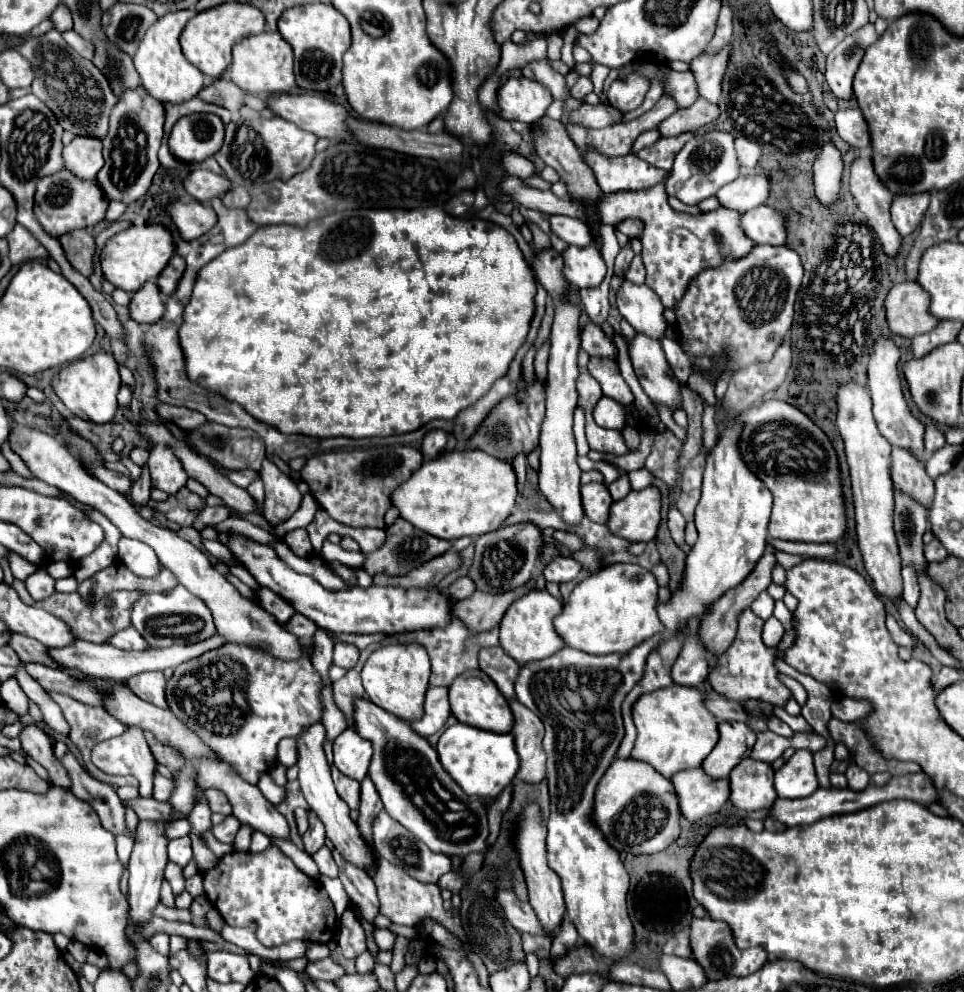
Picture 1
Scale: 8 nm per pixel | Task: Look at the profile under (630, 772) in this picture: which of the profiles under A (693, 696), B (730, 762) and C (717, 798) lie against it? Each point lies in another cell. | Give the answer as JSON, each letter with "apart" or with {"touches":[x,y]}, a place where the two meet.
{"A":{"touches":[650,765]},"B":"apart","C":{"touches":[676,797]}}

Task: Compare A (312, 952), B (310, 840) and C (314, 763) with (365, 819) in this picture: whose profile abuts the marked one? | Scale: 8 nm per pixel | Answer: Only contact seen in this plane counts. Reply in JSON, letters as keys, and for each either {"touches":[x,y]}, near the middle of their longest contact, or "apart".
{"A":"apart","B":"apart","C":{"touches":[361,833]}}

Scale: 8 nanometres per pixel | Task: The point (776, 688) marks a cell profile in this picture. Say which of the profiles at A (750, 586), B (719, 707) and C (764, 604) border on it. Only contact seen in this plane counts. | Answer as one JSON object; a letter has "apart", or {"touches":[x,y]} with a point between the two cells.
{"A":{"touches":[736,631]},"B":{"touches":[729,699]},"C":{"touches":[756,614]}}

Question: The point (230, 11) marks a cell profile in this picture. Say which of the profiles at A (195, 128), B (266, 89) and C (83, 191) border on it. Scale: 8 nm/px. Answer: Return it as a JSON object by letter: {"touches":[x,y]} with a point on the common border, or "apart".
{"A":"apart","B":{"touches":[236,44]},"C":"apart"}

